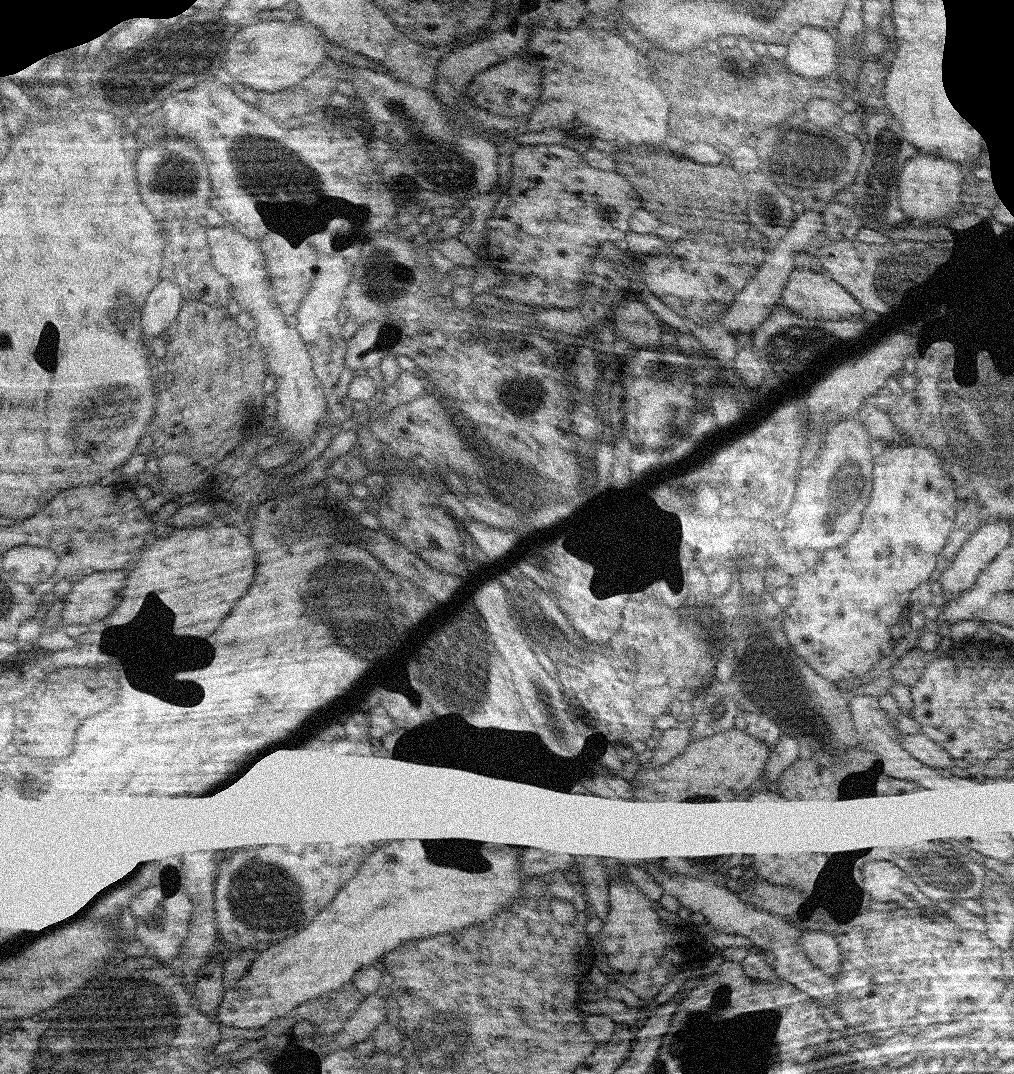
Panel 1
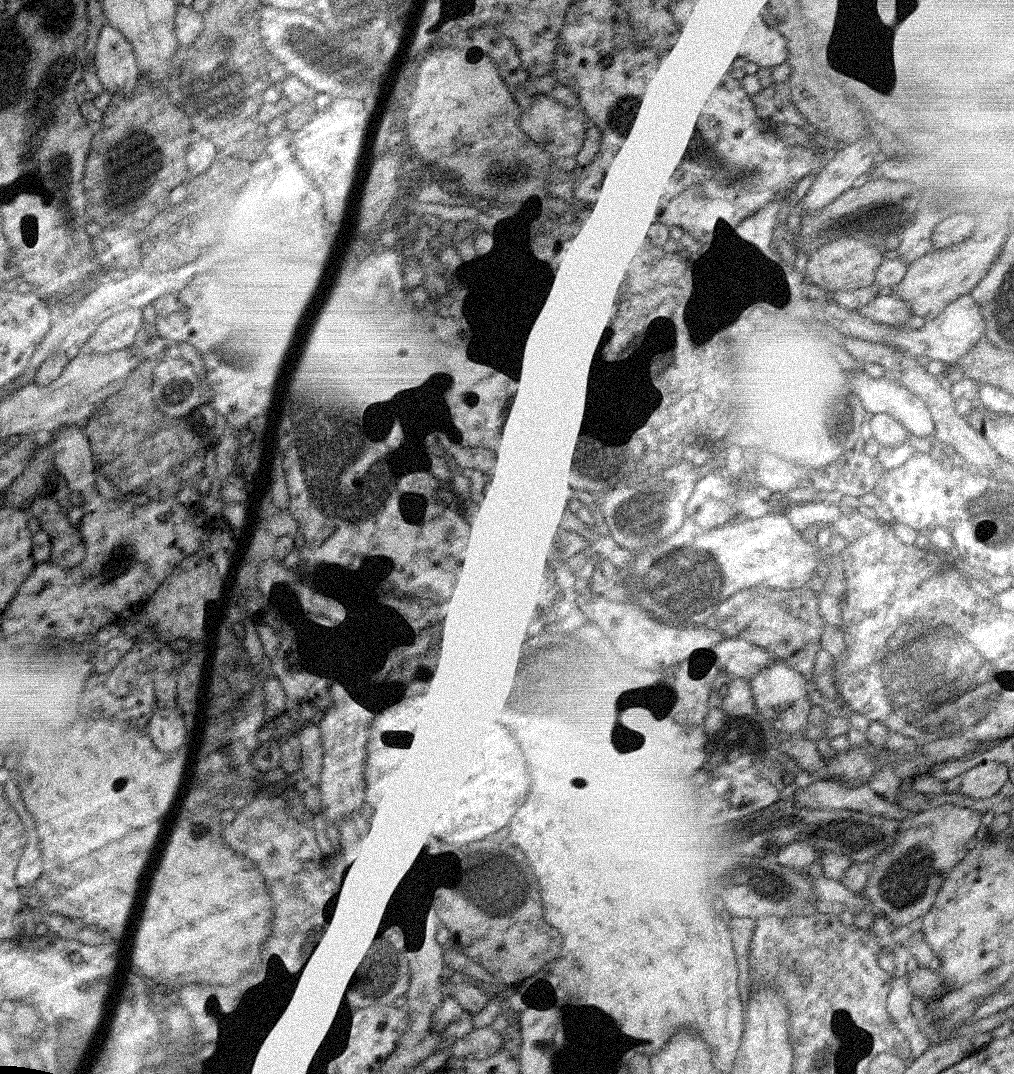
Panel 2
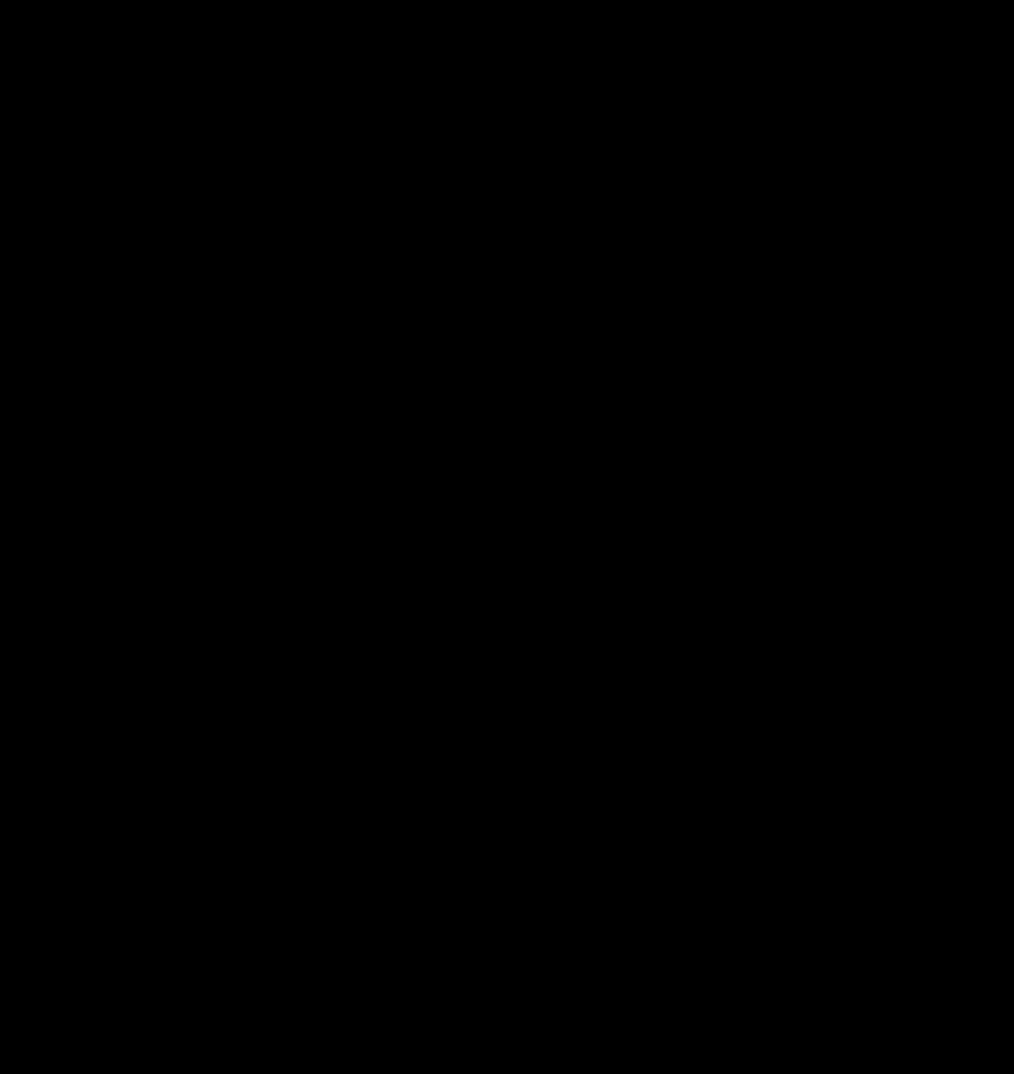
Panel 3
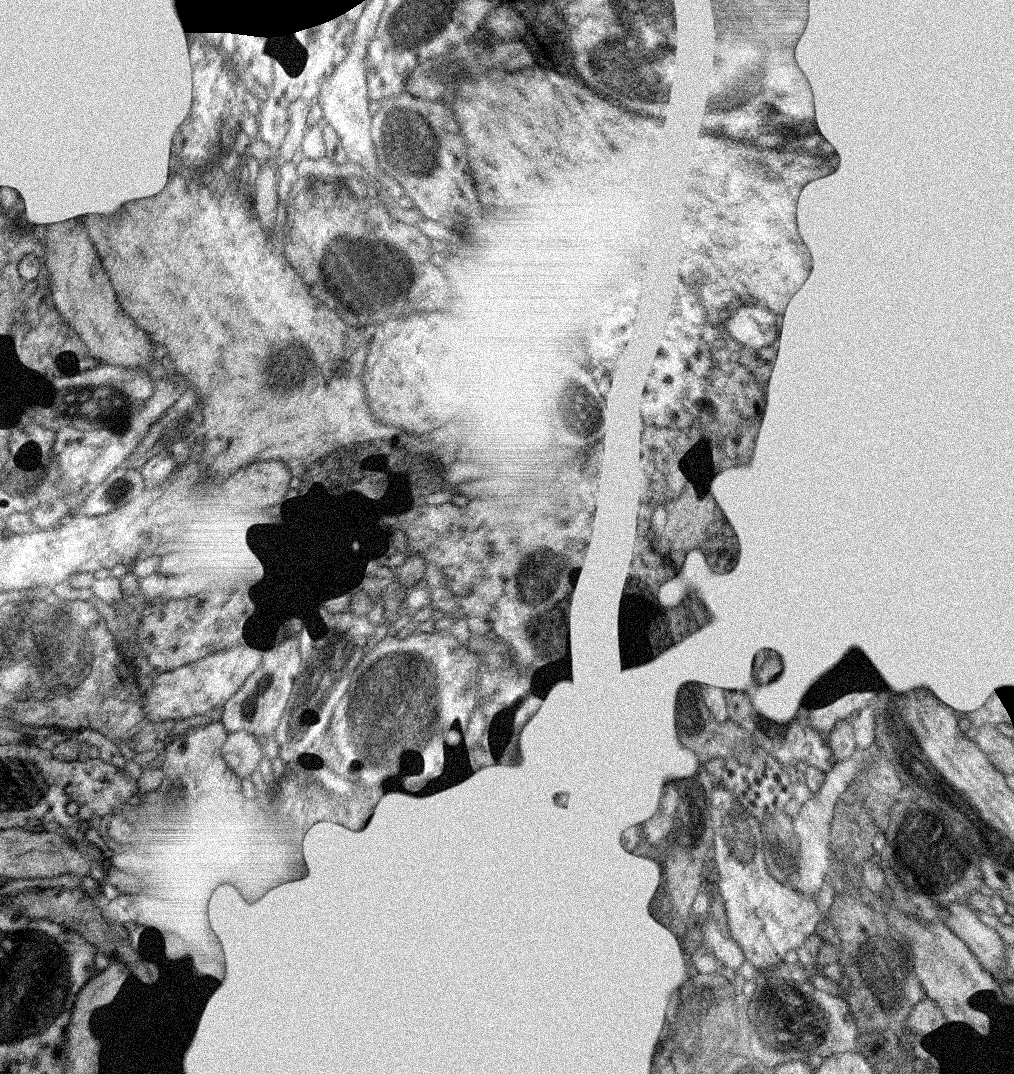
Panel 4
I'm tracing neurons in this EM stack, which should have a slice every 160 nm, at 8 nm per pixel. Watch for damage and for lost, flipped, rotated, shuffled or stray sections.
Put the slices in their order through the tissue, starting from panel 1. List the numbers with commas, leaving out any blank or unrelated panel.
1, 2, 4

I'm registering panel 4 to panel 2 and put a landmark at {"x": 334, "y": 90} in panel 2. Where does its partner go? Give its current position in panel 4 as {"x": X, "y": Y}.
{"x": 791, "y": 988}

